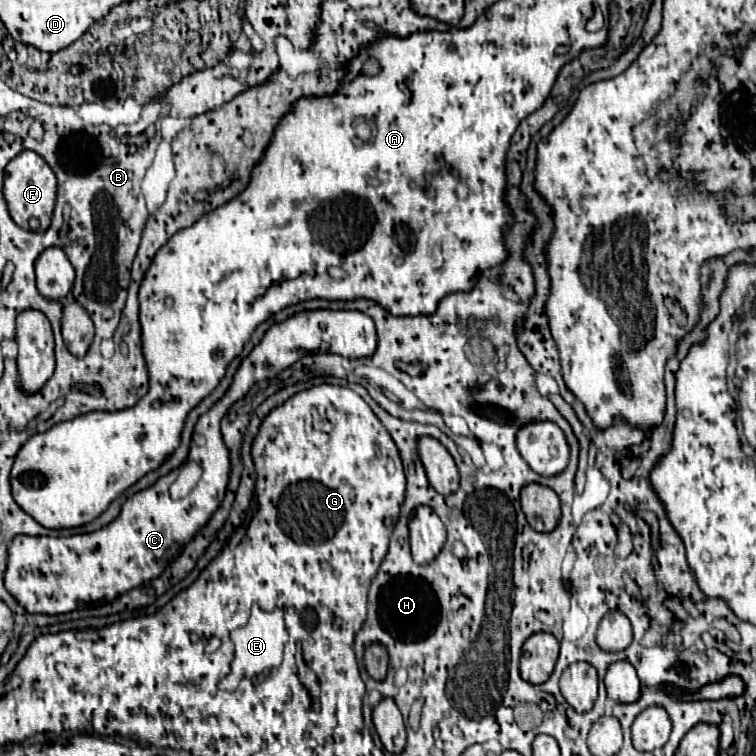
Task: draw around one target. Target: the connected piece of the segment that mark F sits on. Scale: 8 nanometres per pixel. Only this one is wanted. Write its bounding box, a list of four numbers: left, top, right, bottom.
[4,150,56,230]

